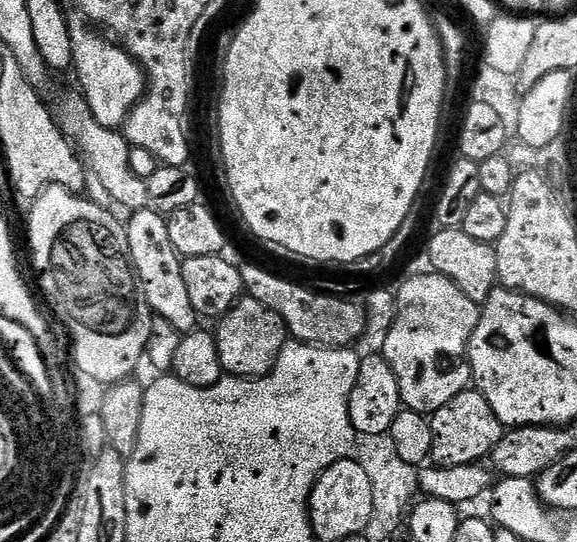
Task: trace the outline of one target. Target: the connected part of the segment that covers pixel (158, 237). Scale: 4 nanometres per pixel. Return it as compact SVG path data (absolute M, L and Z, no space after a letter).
M152 209L135 210L125 223L131 265L139 283L143 301L154 310L157 317L167 320L179 333L197 329L198 315L192 308L182 276L181 257L172 248L166 218Z

